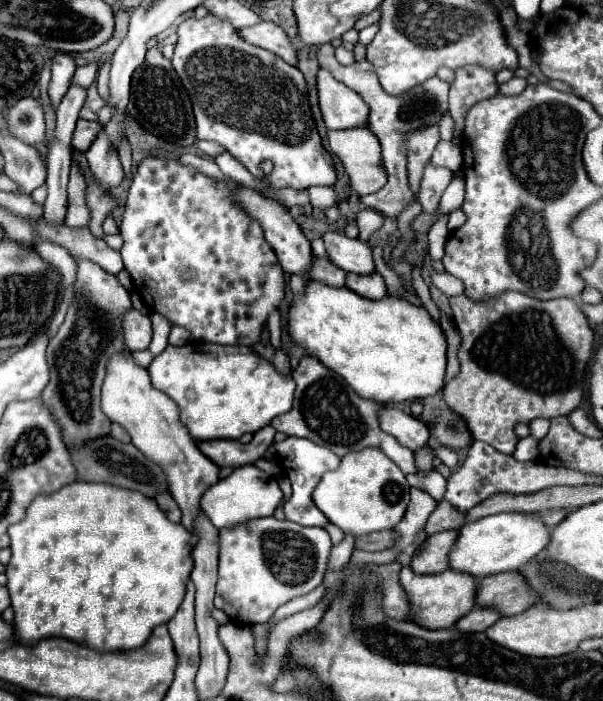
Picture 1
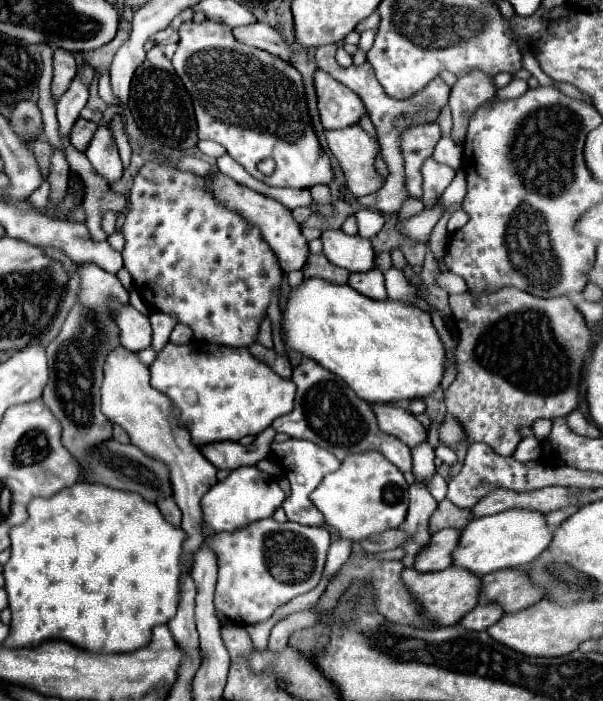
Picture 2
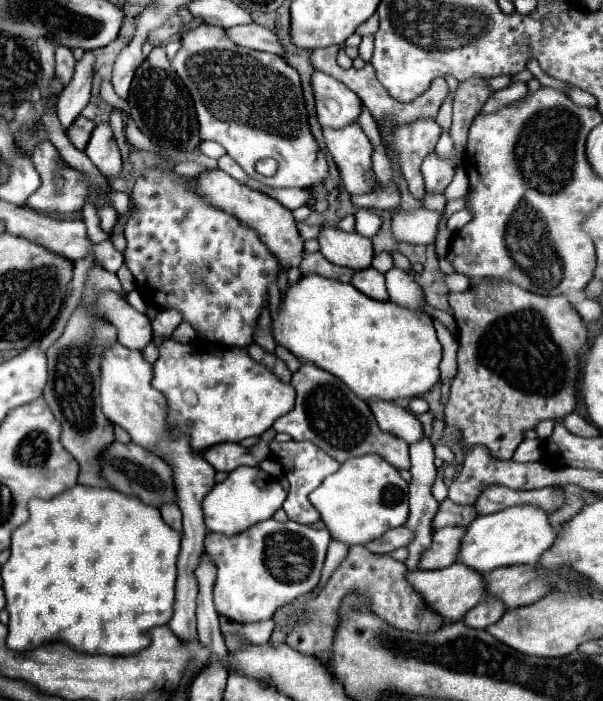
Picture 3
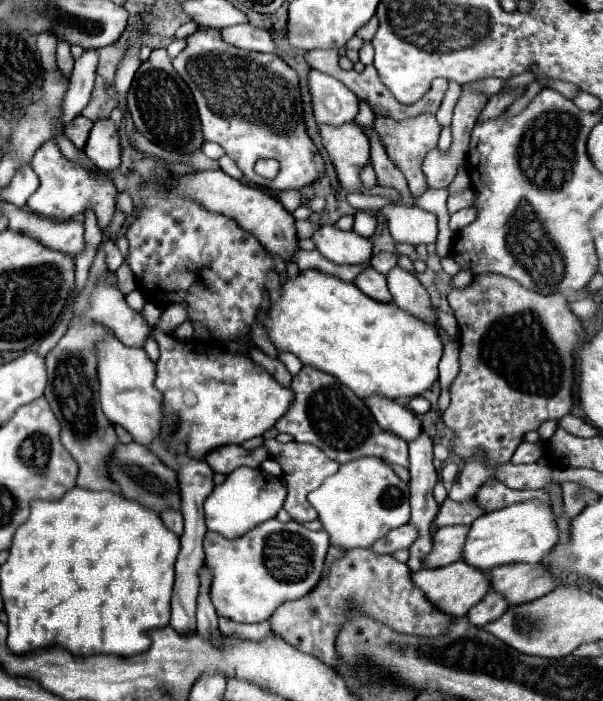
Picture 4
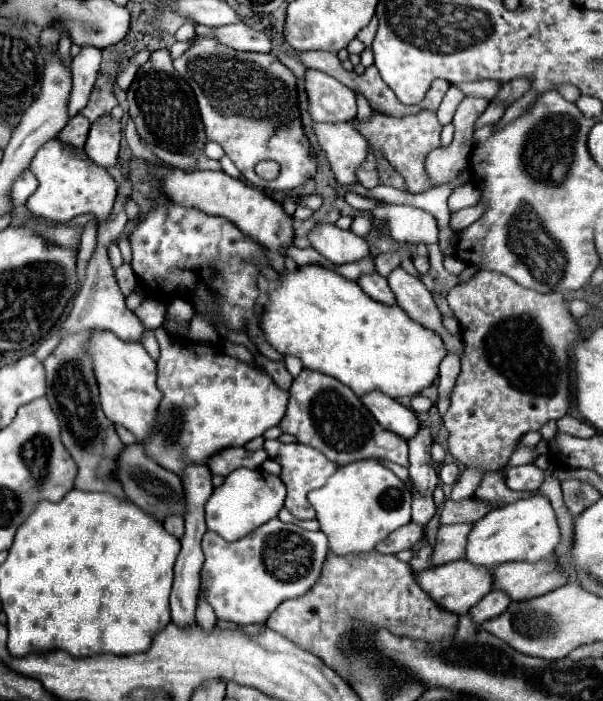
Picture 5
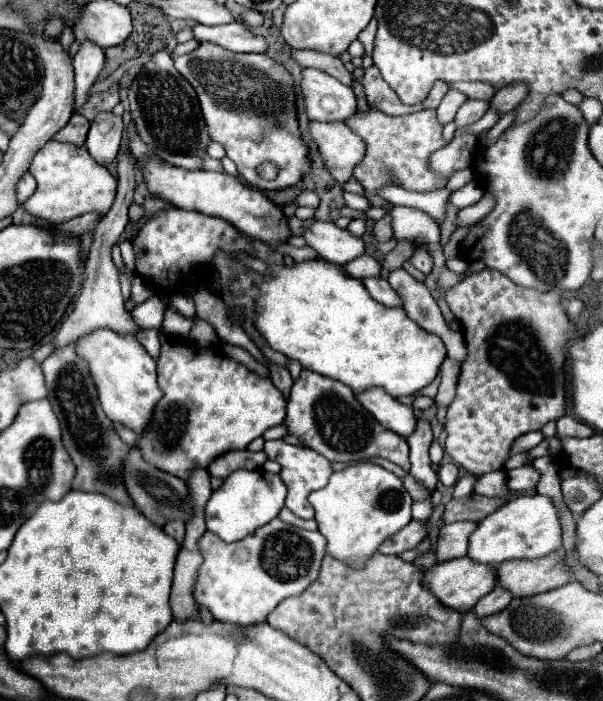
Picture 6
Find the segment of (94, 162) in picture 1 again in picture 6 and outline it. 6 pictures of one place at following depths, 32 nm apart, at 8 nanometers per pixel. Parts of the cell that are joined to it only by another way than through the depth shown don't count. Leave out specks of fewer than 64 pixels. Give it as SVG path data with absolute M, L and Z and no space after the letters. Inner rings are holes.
M102 112L90 126L86 150L88 154L102 166L110 166L116 162L120 140L124 134L122 118L114 116L112 112Z

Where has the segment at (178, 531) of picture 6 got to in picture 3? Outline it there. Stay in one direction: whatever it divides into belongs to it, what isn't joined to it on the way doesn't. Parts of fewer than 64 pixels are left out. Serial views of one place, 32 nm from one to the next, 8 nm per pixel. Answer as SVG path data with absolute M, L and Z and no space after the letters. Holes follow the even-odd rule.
M162 504L160 512L166 524L170 524L174 530L182 530L182 514L176 504Z

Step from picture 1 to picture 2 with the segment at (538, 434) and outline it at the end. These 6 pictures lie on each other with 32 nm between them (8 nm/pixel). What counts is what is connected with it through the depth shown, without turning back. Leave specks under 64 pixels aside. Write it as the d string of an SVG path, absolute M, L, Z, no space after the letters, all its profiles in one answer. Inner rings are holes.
M536 420L536 422L532 424L532 432L534 432L534 436L536 436L538 440L544 440L544 438L550 434L550 426L552 426L550 420Z

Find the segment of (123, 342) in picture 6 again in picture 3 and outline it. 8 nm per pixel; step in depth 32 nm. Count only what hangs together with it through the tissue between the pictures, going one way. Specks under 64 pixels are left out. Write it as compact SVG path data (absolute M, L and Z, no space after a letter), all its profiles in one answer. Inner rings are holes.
M114 344L104 352L102 360L102 412L112 422L122 426L134 444L144 446L144 450L158 454L166 464L172 468L172 478L176 486L176 504L182 510L182 552L178 558L178 584L176 584L176 604L174 604L174 616L168 622L170 630L178 636L180 642L196 642L196 594L198 584L194 580L194 568L198 564L198 556L204 550L204 538L206 538L206 524L202 518L202 498L212 490L216 484L214 474L216 470L204 460L202 454L192 452L192 446L188 444L188 436L178 436L172 440L172 434L168 432L168 402L164 400L164 394L150 386L152 380L152 364L148 364L142 358L142 352L128 350L122 344Z

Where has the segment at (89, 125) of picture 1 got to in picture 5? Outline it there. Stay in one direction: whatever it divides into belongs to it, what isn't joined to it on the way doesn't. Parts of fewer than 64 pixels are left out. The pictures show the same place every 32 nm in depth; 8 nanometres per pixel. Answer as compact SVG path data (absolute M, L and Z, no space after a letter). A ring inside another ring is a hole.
M78 114L78 116L74 116L74 118L60 130L58 138L70 142L70 144L76 146L76 148L84 148L86 136L88 136L88 132L90 132L90 126L92 126L90 120L84 118L82 114Z

